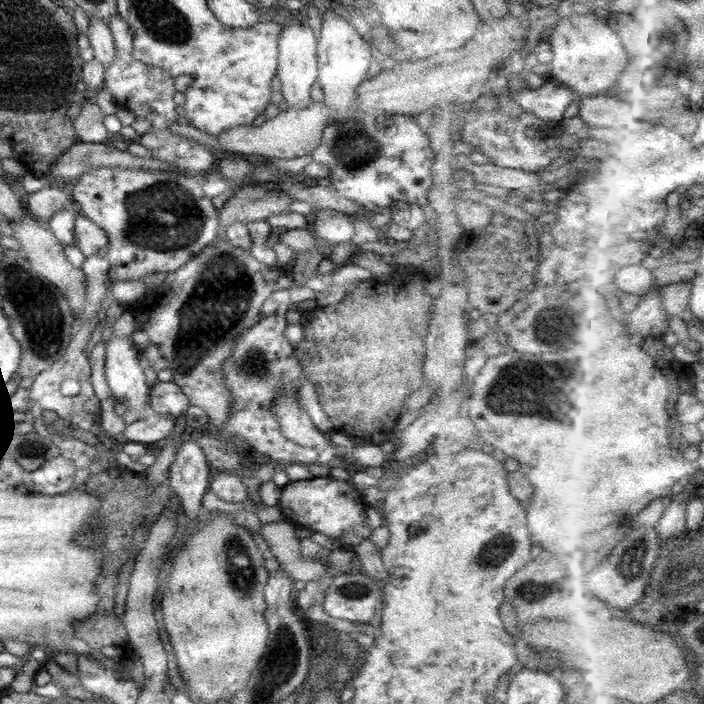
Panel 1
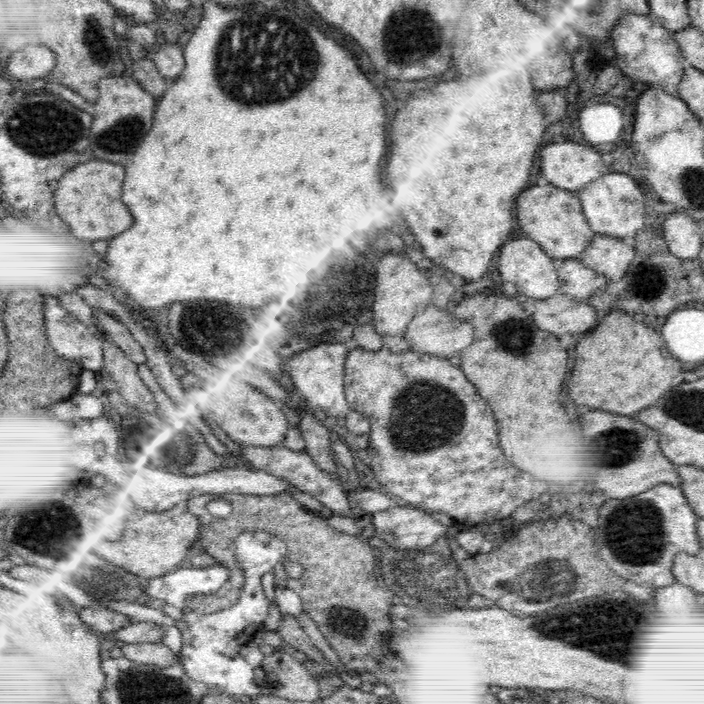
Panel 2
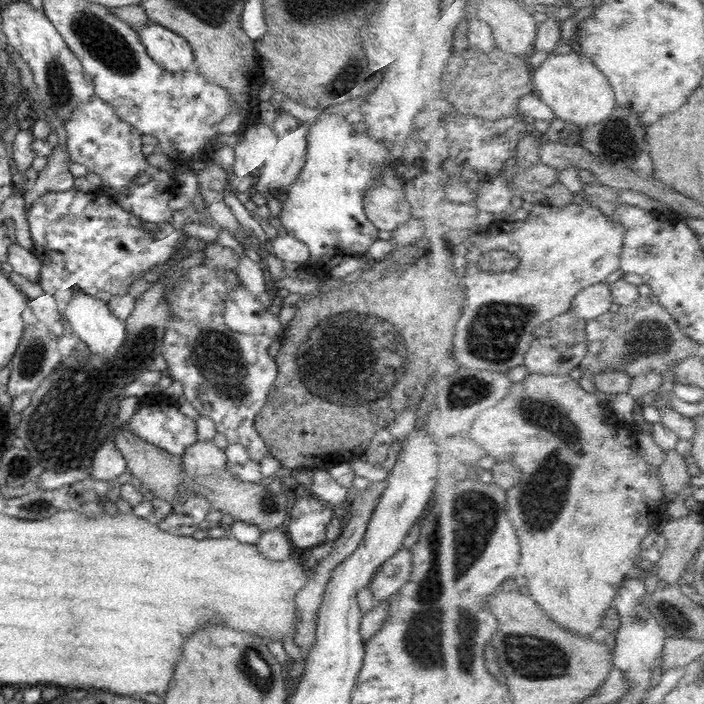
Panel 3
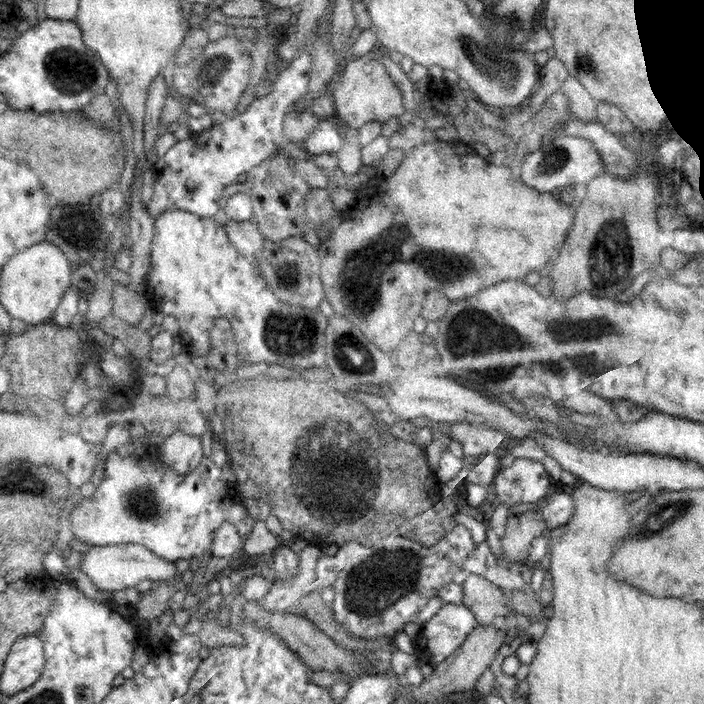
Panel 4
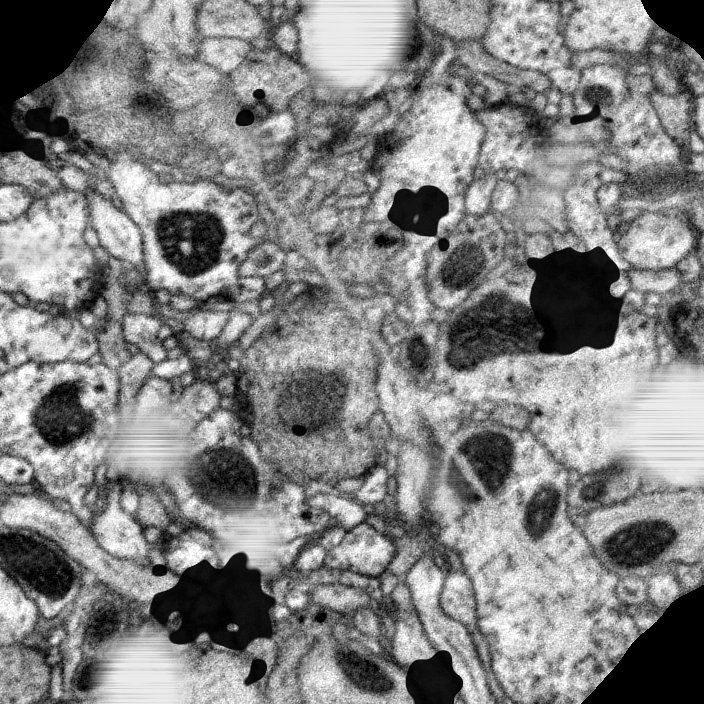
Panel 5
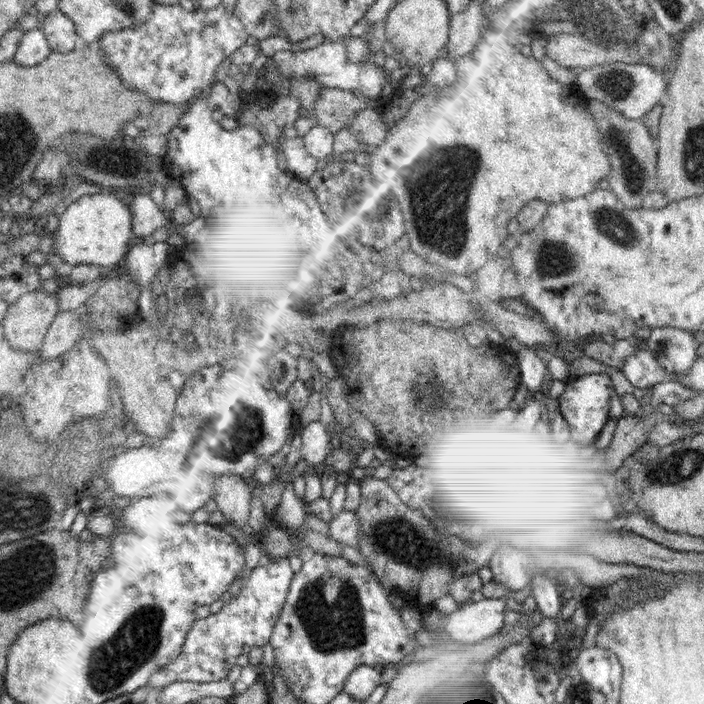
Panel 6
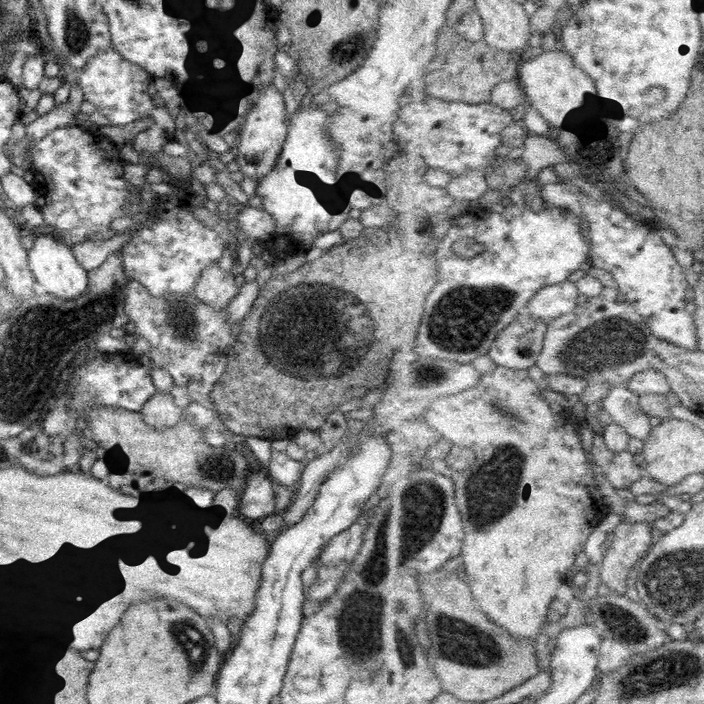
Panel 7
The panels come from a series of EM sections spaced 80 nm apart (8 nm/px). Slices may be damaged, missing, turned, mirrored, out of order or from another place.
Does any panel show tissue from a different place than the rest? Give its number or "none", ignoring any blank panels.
2

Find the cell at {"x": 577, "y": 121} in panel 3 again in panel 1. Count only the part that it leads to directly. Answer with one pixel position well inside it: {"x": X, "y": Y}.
{"x": 588, "y": 53}

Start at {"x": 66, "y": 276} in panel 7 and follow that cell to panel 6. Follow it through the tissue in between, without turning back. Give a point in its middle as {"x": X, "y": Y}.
{"x": 475, "y": 621}

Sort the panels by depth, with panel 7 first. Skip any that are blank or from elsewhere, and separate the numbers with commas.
7, 3, 4, 5, 6, 1

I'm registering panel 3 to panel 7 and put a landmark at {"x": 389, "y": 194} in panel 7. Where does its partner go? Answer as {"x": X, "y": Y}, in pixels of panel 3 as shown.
{"x": 413, "y": 213}

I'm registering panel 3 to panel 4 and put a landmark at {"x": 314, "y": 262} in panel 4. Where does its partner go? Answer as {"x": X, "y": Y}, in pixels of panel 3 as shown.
{"x": 563, "y": 364}

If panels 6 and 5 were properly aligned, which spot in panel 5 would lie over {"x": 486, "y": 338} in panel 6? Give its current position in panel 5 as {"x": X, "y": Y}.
{"x": 384, "y": 430}

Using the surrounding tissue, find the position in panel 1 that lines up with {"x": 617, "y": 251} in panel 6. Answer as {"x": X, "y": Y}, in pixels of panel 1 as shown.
{"x": 465, "y": 559}

